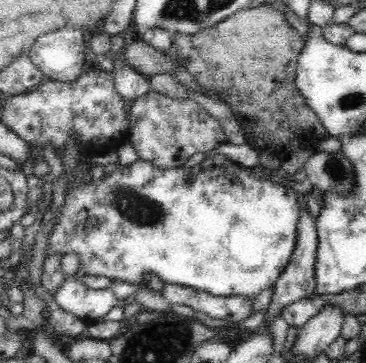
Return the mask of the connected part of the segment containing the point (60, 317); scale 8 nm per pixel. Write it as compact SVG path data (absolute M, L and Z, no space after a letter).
M41 281L40 285L35 287L34 297L42 299L51 308L51 315L47 319L47 323L53 326L54 331L77 337L83 334L88 328L89 322L82 320L72 313L63 311L63 309L59 309L59 306L52 298L52 294L43 288Z

